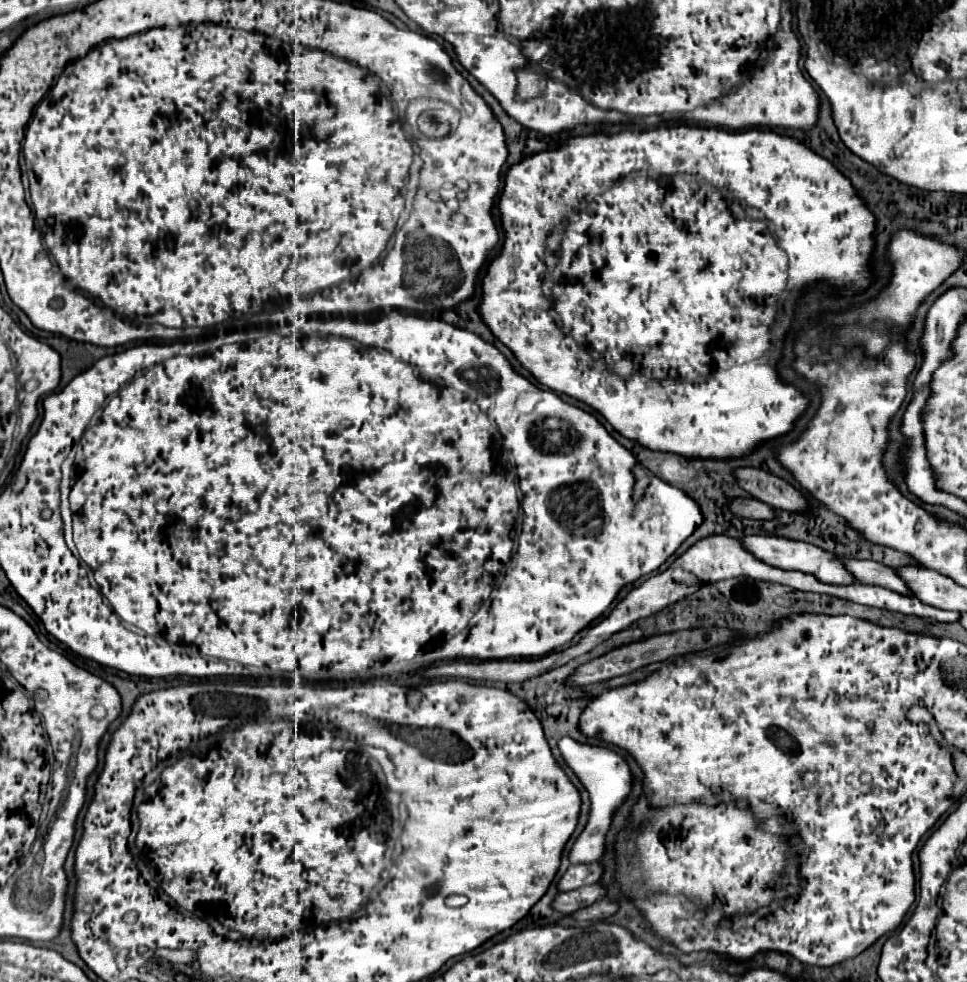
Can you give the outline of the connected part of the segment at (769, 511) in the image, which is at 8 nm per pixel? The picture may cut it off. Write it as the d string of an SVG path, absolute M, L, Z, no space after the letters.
M741 498L731 502L731 510L743 518L753 518L753 520L773 520L777 518L775 508L755 500L755 498Z

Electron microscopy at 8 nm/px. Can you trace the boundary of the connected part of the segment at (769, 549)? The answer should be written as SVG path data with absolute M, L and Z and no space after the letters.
M747 536L741 538L743 544L747 548L751 548L751 552L755 552L755 556L759 556L761 560L767 560L767 564L775 564L777 568L787 568L787 570L799 570L805 574L813 574L819 582L823 584L835 584L835 586L847 586L847 584L855 584L857 578L845 568L843 560L827 550L821 550L819 546L807 544L807 542L799 542L799 540L789 540L783 536Z

